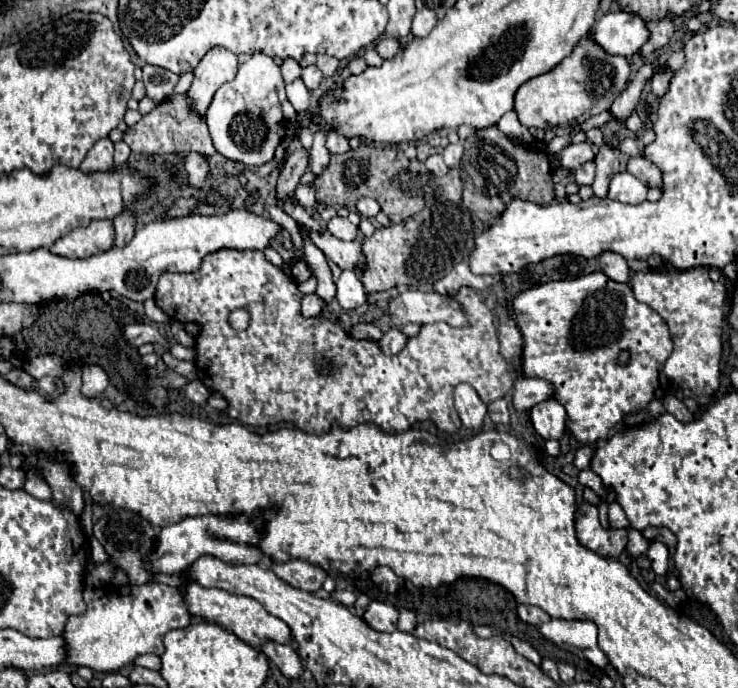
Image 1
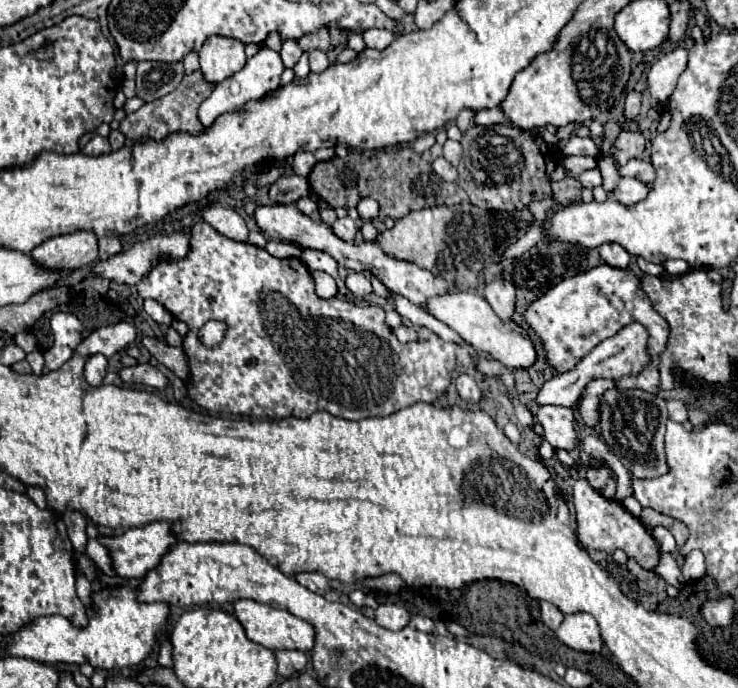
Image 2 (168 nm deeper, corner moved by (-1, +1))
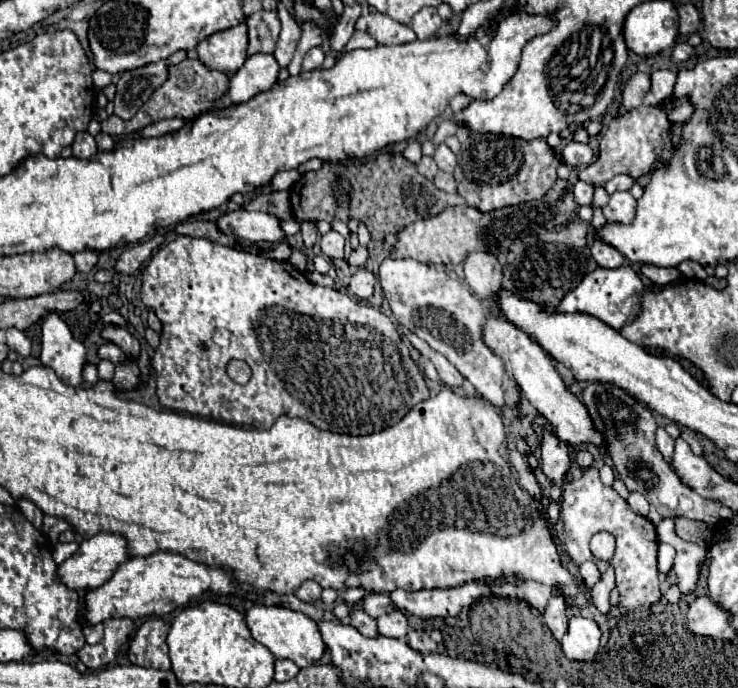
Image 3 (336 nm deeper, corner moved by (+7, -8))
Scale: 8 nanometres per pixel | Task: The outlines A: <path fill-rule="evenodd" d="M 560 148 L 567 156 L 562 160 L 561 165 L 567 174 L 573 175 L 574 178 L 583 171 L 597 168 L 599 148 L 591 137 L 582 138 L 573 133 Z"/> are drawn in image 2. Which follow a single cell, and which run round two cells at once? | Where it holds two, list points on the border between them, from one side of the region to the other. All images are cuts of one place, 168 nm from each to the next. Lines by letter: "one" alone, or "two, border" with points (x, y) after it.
A: two, border (567, 156), (589, 155), (596, 158)

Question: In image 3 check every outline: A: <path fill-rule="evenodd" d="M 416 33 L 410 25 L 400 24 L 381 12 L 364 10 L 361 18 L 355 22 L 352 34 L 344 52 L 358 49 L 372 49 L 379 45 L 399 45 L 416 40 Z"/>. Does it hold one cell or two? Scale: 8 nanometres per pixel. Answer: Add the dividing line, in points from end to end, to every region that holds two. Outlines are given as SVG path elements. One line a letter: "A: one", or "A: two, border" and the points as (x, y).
A: two, border (355, 31), (365, 30), (379, 44)

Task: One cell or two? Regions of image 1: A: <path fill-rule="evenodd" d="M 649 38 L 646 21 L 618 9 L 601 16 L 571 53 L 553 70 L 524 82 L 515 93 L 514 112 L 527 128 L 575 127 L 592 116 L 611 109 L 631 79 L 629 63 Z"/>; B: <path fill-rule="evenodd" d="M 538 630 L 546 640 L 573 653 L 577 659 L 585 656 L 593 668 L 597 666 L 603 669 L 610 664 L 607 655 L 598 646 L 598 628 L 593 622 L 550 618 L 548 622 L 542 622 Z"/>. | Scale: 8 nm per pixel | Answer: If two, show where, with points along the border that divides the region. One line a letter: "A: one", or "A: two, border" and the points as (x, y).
A: two, border (590, 35), (608, 53), (623, 55), (630, 60)
B: one

